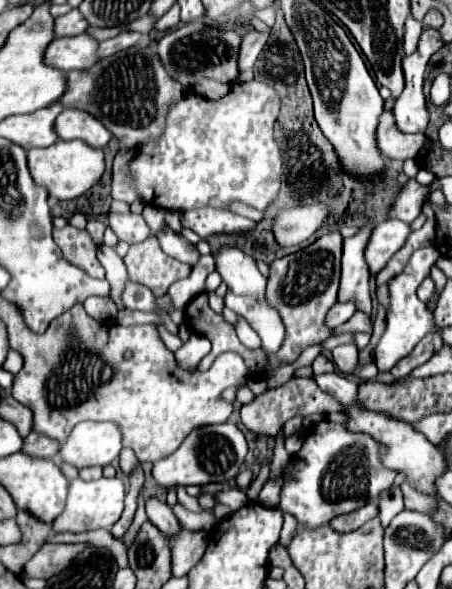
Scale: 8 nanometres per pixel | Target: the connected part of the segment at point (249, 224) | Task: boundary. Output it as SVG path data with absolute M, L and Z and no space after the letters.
M198 207L190 211L180 213L180 221L184 227L198 233L202 239L214 235L214 233L248 233L256 227L256 221L234 215L226 209L216 207Z

